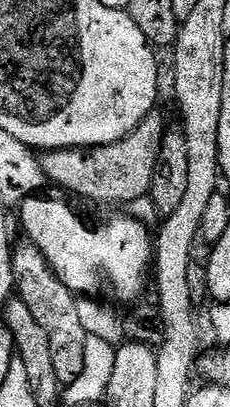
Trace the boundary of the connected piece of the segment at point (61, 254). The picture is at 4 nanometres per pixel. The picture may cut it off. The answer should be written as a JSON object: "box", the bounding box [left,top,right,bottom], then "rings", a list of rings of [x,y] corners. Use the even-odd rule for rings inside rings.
{"box":[17,196,153,304],"rings":[[[29,196],[18,207],[17,213],[23,221],[23,230],[26,241],[32,242],[43,255],[48,264],[53,268],[53,272],[64,282],[67,287],[75,291],[79,296],[91,296],[95,289],[102,284],[103,278],[111,285],[111,290],[123,302],[135,304],[144,296],[143,289],[149,286],[149,275],[153,270],[153,234],[139,219],[130,216],[124,218],[111,218],[104,226],[99,226],[94,230],[91,226],[86,226],[81,219],[75,215],[75,210],[71,206],[66,206],[63,202],[58,202],[55,198],[39,198],[43,196]]]}

